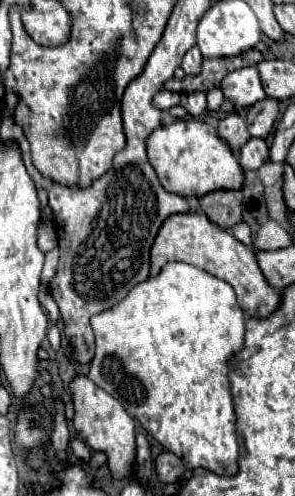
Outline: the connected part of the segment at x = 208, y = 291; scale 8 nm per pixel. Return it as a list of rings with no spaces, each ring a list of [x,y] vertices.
[[[168,263],[160,275],[156,277],[148,277],[142,285],[136,285],[134,289],[130,289],[130,293],[114,307],[108,309],[100,315],[92,317],[92,329],[96,333],[96,355],[90,363],[90,371],[88,371],[88,379],[94,381],[100,389],[104,389],[108,395],[112,395],[116,401],[120,401],[124,405],[124,409],[136,417],[140,421],[140,425],[150,433],[150,421],[156,419],[160,423],[158,431],[152,433],[152,437],[170,453],[178,455],[190,469],[208,469],[212,473],[218,475],[236,475],[238,473],[238,437],[236,437],[236,413],[234,413],[234,403],[232,403],[232,393],[230,393],[230,359],[242,351],[244,345],[244,333],[246,333],[246,323],[244,323],[244,313],[236,303],[236,295],[232,285],[228,285],[226,281],[194,267],[188,263]]]

